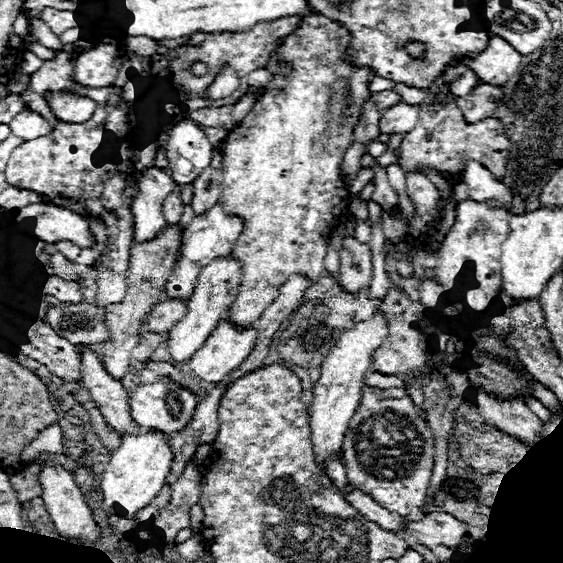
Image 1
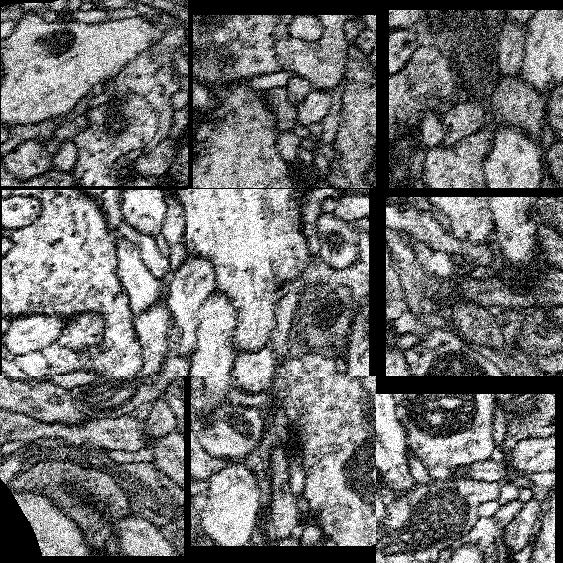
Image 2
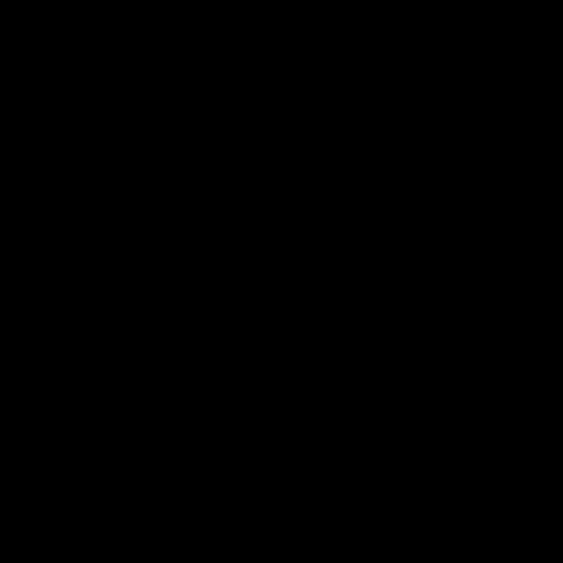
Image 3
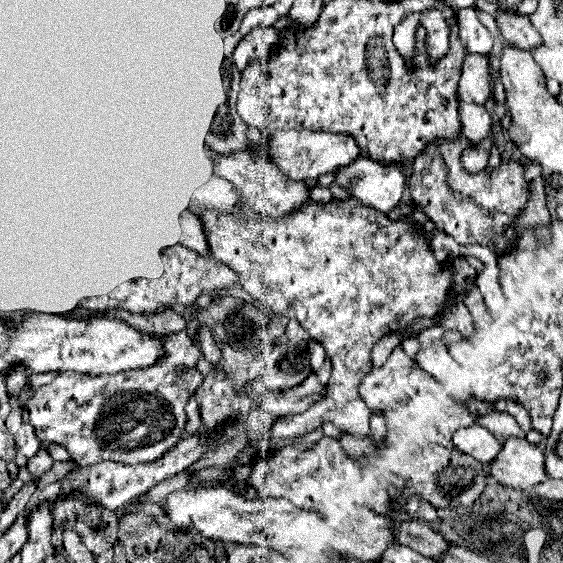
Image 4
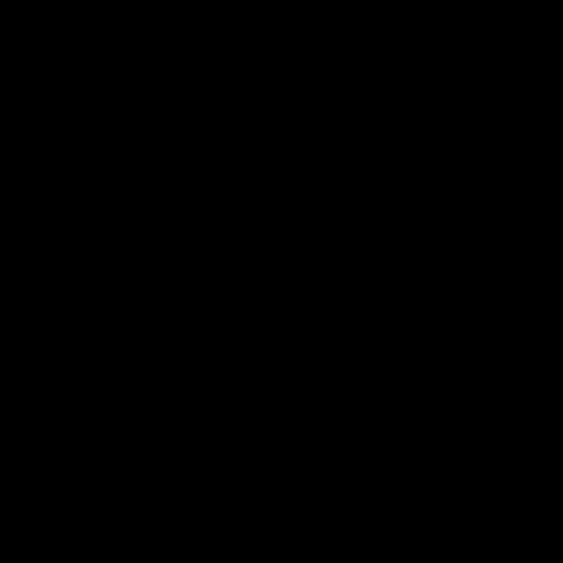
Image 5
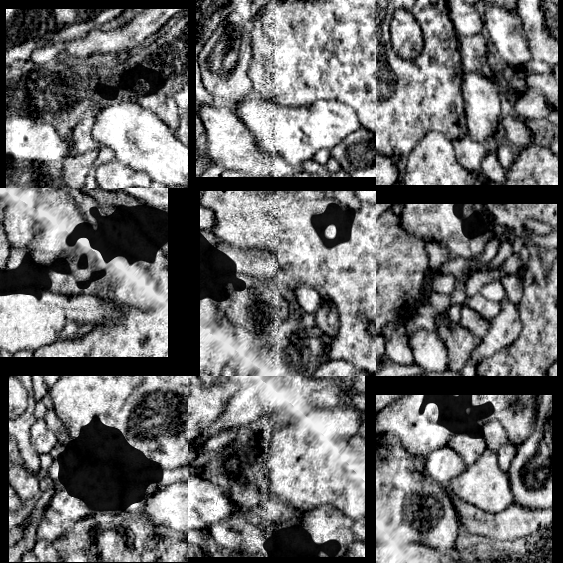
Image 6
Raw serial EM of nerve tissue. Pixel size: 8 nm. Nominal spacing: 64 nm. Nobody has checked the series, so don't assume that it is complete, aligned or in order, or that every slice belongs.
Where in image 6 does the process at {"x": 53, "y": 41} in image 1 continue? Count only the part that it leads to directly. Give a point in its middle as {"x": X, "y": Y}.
{"x": 467, "y": 22}

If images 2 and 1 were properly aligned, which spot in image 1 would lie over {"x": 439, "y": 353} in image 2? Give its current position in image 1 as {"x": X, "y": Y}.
{"x": 388, "y": 400}

